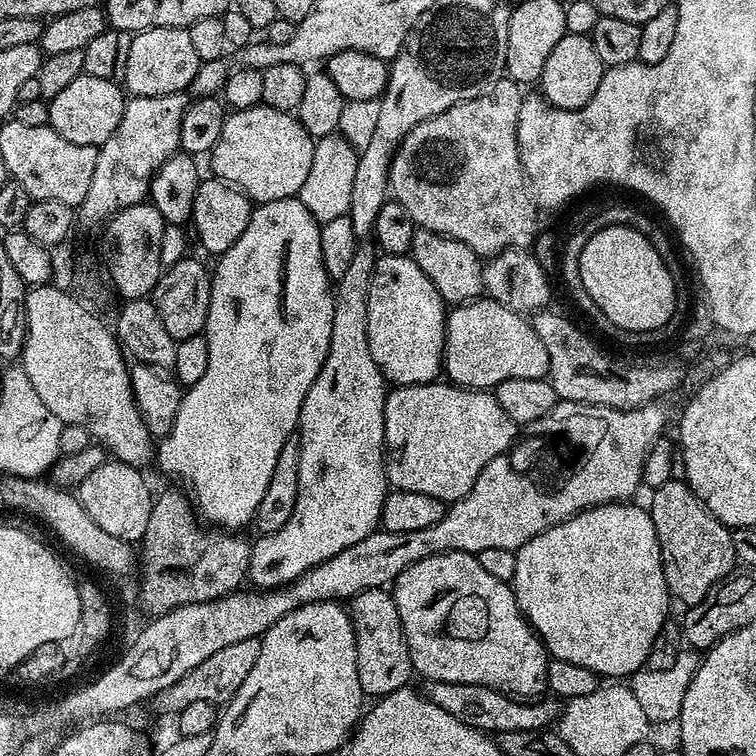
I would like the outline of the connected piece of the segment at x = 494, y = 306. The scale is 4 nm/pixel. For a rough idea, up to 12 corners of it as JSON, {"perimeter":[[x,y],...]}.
{"perimeter":[[487,298],[455,305],[442,372],[461,388],[548,375],[542,338]]}

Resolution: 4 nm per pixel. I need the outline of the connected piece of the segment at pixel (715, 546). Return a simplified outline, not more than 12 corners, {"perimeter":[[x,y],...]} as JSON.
{"perimeter":[[683,480],[652,493],[666,586],[691,606],[737,567],[732,532]]}

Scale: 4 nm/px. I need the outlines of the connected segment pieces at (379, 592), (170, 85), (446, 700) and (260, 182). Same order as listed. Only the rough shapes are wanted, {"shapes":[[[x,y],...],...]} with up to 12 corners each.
{"shapes":[[[391,591],[353,596],[358,682],[365,697],[414,676]],[[187,28],[137,32],[122,84],[132,96],[191,89],[202,61]],[[429,680],[434,706],[489,734],[544,730],[555,699]],[[263,102],[225,115],[211,175],[256,204],[299,197],[314,137]]]}

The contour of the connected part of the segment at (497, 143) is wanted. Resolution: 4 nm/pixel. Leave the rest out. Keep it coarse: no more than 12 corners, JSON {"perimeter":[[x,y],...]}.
{"perimeter":[[501,78],[409,130],[388,168],[417,229],[527,249],[538,205]]}

